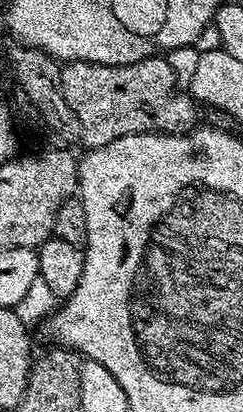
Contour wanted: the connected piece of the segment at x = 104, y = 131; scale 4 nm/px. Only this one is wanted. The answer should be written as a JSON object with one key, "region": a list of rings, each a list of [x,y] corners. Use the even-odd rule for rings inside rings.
{"region":[[[146,57],[132,65],[69,61],[60,68],[59,90],[65,95],[65,103],[73,107],[77,123],[81,123],[79,141],[84,150],[105,147],[113,139],[134,133],[181,134],[196,128],[197,102],[184,86],[179,86],[174,67],[163,57]]]}

